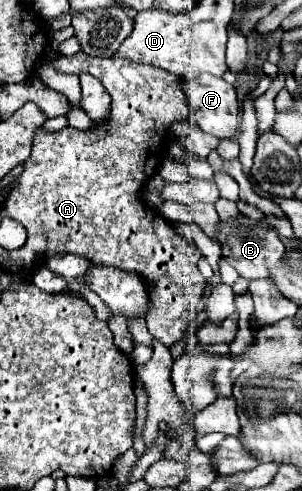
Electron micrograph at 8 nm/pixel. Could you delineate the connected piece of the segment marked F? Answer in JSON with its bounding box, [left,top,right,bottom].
[181,75,239,139]

